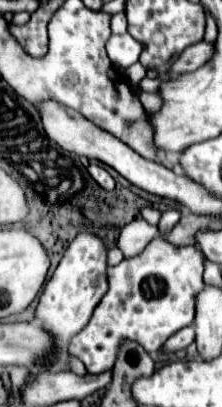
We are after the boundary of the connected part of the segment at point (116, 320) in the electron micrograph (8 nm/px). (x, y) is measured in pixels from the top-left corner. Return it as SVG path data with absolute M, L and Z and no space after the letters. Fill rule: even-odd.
M154 238L142 254L108 268L110 288L90 322L70 340L68 352L78 356L90 374L102 374L114 366L116 348L124 338L136 340L150 354L156 354L174 332L192 324L194 292L204 284L202 272L202 254L194 246L176 248L162 238Z

